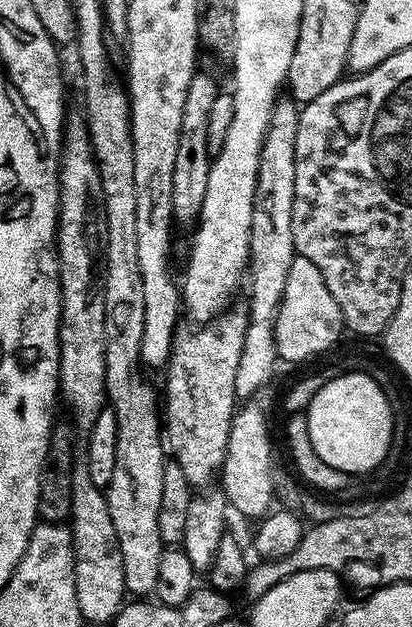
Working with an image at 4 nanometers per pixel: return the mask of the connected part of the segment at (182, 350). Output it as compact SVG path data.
M234 302L208 323L195 328L192 324L178 324L174 331L172 353L164 368L165 395L163 391L163 439L172 462L183 469L187 481L194 489L205 489L218 478L225 463L227 441L231 433L233 416L239 400L235 393L235 372L239 370L239 353L243 353L243 337L247 337L249 309L244 302Z

